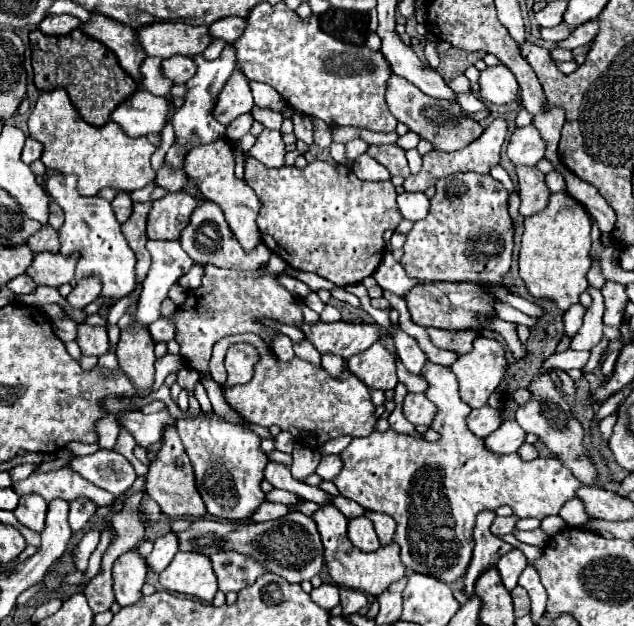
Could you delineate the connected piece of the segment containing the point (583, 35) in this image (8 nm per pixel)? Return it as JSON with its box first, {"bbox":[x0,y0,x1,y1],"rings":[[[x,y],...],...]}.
{"bbox":[554,20,598,50],"rings":[[[590,20],[590,22],[582,24],[582,26],[578,26],[578,28],[576,28],[576,30],[566,38],[566,40],[556,42],[556,44],[554,44],[554,48],[574,50],[574,48],[578,48],[578,46],[584,46],[584,44],[588,44],[588,42],[592,42],[592,40],[594,40],[596,30],[598,30],[598,20]]]}

